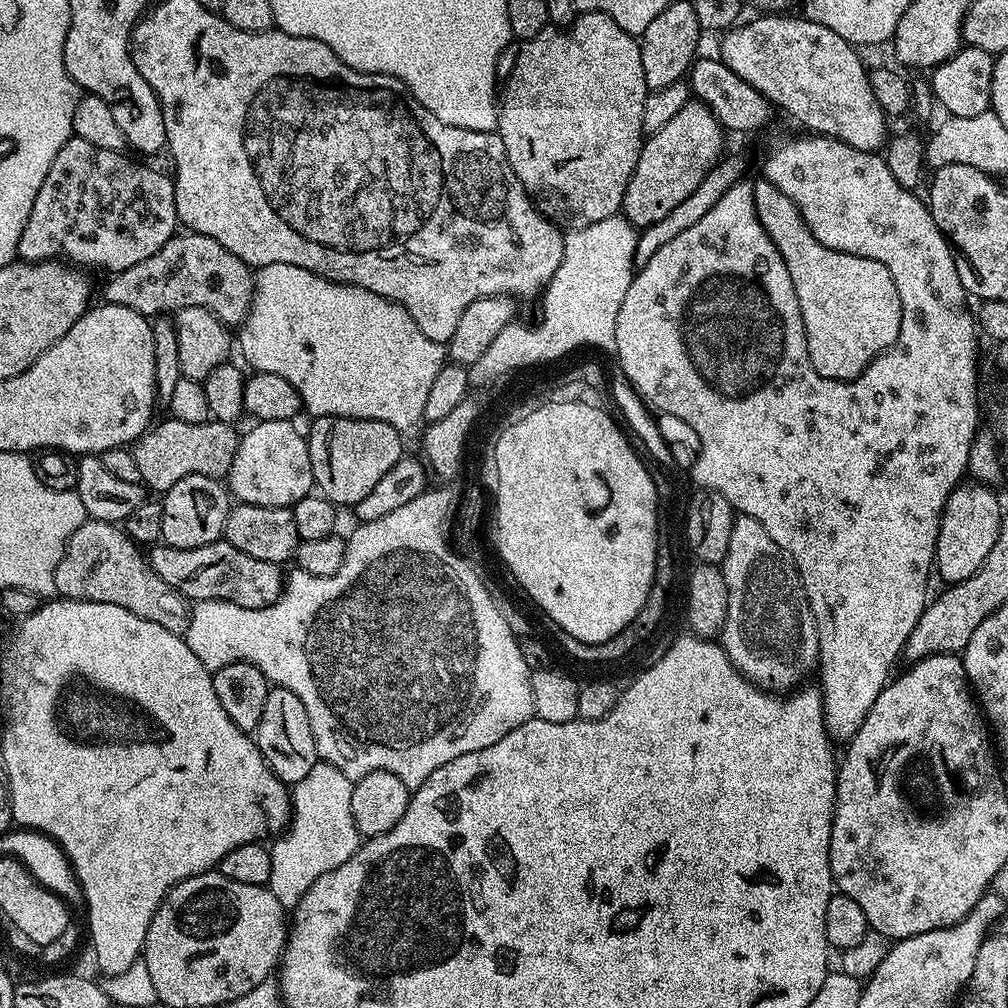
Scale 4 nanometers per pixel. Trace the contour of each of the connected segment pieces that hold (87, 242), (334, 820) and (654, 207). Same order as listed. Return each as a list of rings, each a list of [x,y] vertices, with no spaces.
[[[78,135],[65,142],[46,170],[42,190],[38,190],[22,238],[18,238],[21,261],[67,262],[84,270],[109,268],[115,274],[166,246],[178,228],[176,185],[124,155],[94,146]]]
[[[317,762],[297,784],[290,788],[290,829],[296,836],[281,835],[276,845],[271,845],[272,869],[266,887],[276,895],[278,902],[286,910],[295,909],[300,897],[306,894],[306,890],[322,874],[334,870],[342,862],[346,862],[362,843],[360,831],[356,828],[354,814],[350,810],[350,798],[352,797],[353,781],[342,774],[342,770],[335,768],[330,762]]]
[[[690,98],[686,101],[682,110],[678,110],[678,114],[674,114],[674,118],[666,122],[666,126],[651,133],[643,141],[640,157],[634,166],[634,174],[626,186],[622,209],[624,219],[629,220],[637,229],[643,230],[658,222],[658,218],[666,218],[666,214],[670,214],[670,210],[674,210],[678,202],[694,194],[698,182],[702,182],[702,178],[710,171],[713,164],[721,159],[720,151],[724,148],[724,136],[726,137],[726,132],[721,128],[720,121],[701,100]]]

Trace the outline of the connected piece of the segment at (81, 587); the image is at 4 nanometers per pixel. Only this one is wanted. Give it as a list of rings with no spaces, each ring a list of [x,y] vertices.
[[[105,520],[84,521],[68,539],[62,562],[56,567],[56,592],[65,600],[102,602],[122,606],[146,622],[154,622],[177,634],[187,633],[190,604],[176,588],[170,587],[151,566],[140,557],[141,549],[128,539],[128,533]]]

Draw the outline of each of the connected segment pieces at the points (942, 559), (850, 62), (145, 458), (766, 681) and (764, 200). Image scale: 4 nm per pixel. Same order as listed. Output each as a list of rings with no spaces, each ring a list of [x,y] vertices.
[[[964,482],[948,495],[944,515],[940,518],[940,533],[936,539],[934,557],[935,575],[940,575],[945,585],[961,584],[973,576],[982,562],[986,562],[986,554],[994,550],[994,542],[998,542],[1002,509],[999,498],[992,490],[979,482]]]
[[[760,14],[757,20],[749,24],[741,23],[731,30],[723,33],[720,44],[719,59],[738,78],[742,78],[750,86],[754,86],[767,100],[771,100],[777,109],[789,112],[800,124],[808,127],[812,134],[840,140],[863,152],[876,152],[883,149],[886,144],[884,138],[884,120],[886,114],[880,108],[879,102],[868,81],[869,69],[864,68],[855,47],[848,43],[846,38],[834,34],[826,26],[813,20],[805,20],[799,15],[784,16],[788,14]]]
[[[165,418],[158,424],[149,427],[148,431],[131,445],[134,462],[142,474],[145,489],[152,491],[153,488],[157,494],[163,494],[169,492],[182,478],[205,476],[211,480],[223,481],[227,477],[234,462],[236,447],[240,445],[240,436],[233,425],[211,418],[201,424]]]
[[[740,514],[733,519],[730,530],[730,546],[722,561],[722,571],[728,591],[726,622],[722,629],[722,647],[730,662],[757,688],[772,694],[784,694],[795,689],[796,684],[808,671],[817,667],[820,643],[816,633],[816,620],[800,583],[795,564],[766,534],[766,530],[754,518]]]
[[[760,178],[760,181],[752,184],[752,197],[756,217],[774,242],[778,254],[782,254],[782,262],[786,262],[802,314],[806,350],[814,370],[831,380],[856,379],[872,365],[876,357],[892,346],[900,333],[902,302],[898,298],[898,286],[894,286],[894,278],[890,278],[890,270],[886,270],[886,266],[874,258],[846,254],[818,242],[818,238],[806,226],[795,202],[786,198],[786,194],[782,194],[782,190],[778,190],[778,186],[771,184],[767,178]]]

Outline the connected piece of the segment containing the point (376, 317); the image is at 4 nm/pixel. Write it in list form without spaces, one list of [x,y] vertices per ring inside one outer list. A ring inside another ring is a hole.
[[[265,264],[255,273],[252,307],[249,308],[244,323],[238,328],[238,352],[239,348],[241,354],[244,355],[243,363],[245,365],[248,363],[252,370],[266,374],[278,374],[278,378],[286,378],[286,382],[290,382],[290,386],[298,390],[303,411],[309,412],[309,417],[353,416],[367,420],[381,420],[401,430],[407,430],[411,424],[421,423],[426,398],[430,395],[430,385],[434,383],[438,370],[446,363],[445,345],[426,338],[426,334],[418,330],[414,318],[410,318],[408,311],[400,304],[382,298],[365,288],[357,288],[355,284],[337,284],[336,281],[327,280],[324,276],[316,276],[302,266],[290,266],[289,264]]]

